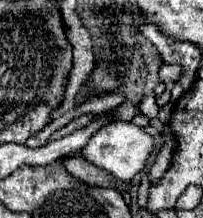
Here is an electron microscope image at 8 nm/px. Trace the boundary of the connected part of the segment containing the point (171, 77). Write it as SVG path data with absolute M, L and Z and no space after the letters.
M163 65L159 75L161 75L163 83L175 83L183 75L183 67L181 65Z

